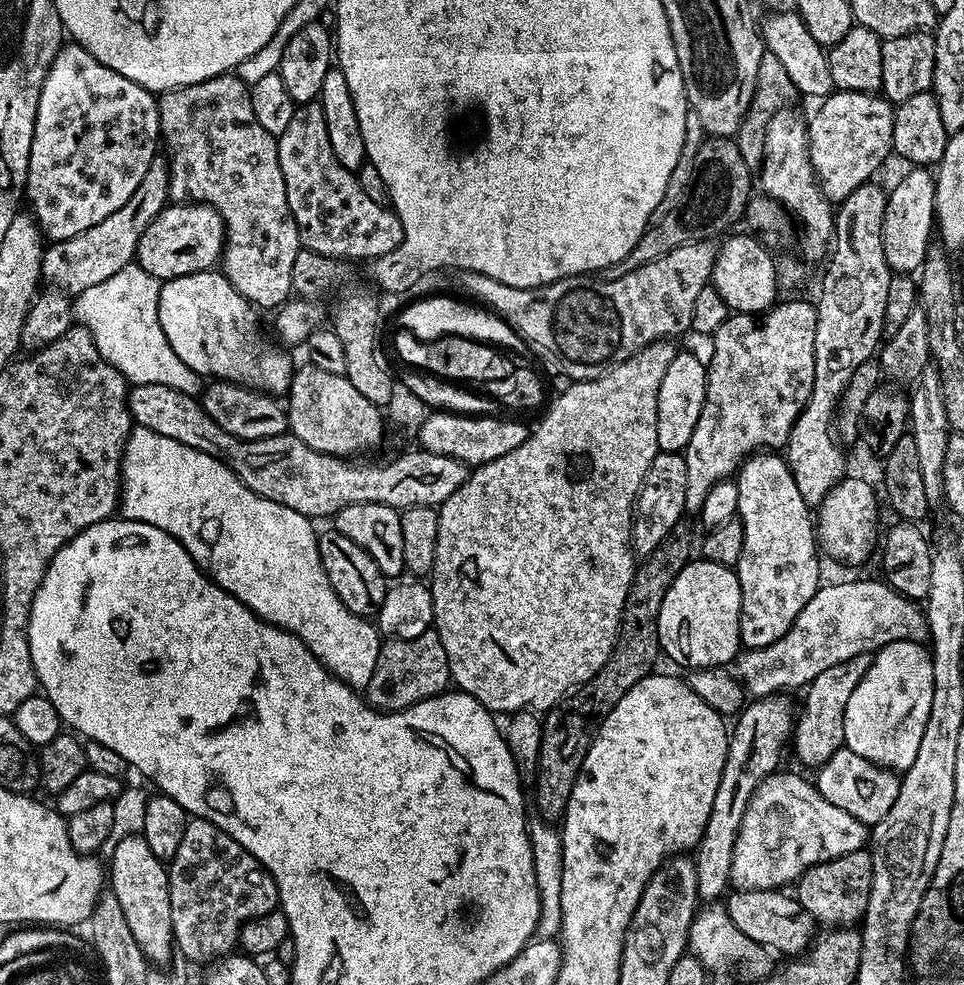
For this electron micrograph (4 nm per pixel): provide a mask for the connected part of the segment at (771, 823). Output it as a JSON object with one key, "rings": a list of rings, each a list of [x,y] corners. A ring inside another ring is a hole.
{"rings":[[[784,771],[771,772],[759,784],[746,806],[746,814],[742,814],[742,826],[738,826],[734,842],[734,858],[730,862],[728,878],[728,883],[733,889],[741,892],[780,890],[785,886],[795,885],[807,868],[813,868],[815,864],[839,856],[859,852],[869,843],[869,825],[858,822],[854,814],[846,814],[846,810],[834,806],[834,802],[826,802],[826,798],[822,798],[822,794],[811,779],[803,780],[796,772]]]}

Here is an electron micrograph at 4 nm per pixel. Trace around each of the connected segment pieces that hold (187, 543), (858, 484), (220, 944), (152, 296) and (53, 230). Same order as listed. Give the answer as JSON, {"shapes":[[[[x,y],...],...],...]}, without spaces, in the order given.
{"shapes":[[[[139,426],[133,427],[128,442],[124,445],[122,483],[118,493],[118,512],[125,520],[146,522],[150,526],[158,526],[158,530],[170,534],[188,551],[192,561],[200,567],[201,572],[210,577],[212,583],[218,585],[222,590],[226,590],[234,598],[241,600],[255,616],[260,617],[267,624],[275,624],[277,628],[284,628],[287,632],[296,635],[323,662],[325,668],[334,673],[339,680],[343,680],[345,684],[349,684],[351,688],[357,690],[367,689],[370,674],[374,674],[374,665],[378,663],[378,654],[382,643],[381,633],[375,623],[369,622],[365,617],[350,611],[330,586],[330,582],[326,578],[326,570],[322,566],[318,554],[318,542],[316,541],[318,532],[317,529],[312,529],[313,521],[309,517],[298,514],[298,510],[290,510],[290,506],[282,506],[278,502],[270,502],[270,498],[262,498],[258,494],[254,494],[254,490],[250,490],[244,485],[218,458],[214,458],[210,454],[202,454],[202,450],[194,450],[182,442],[174,442],[174,438],[166,438],[154,430]]],[[[844,477],[828,492],[816,512],[818,546],[832,560],[846,566],[864,563],[874,548],[878,524],[878,500],[873,486],[864,478]]],[[[200,817],[189,819],[183,838],[174,858],[167,865],[172,915],[172,939],[179,955],[188,962],[208,960],[215,962],[237,947],[240,928],[251,916],[277,911],[280,899],[274,878],[240,843],[209,820]]],[[[127,264],[118,274],[106,278],[106,282],[98,282],[98,286],[79,293],[74,300],[74,316],[92,331],[102,358],[120,371],[129,385],[161,384],[196,396],[201,391],[202,378],[170,350],[162,322],[158,322],[160,285],[161,281],[146,274],[139,264]]],[[[65,43],[46,74],[42,94],[38,98],[38,114],[34,118],[34,138],[30,142],[30,162],[26,178],[26,204],[27,207],[28,204],[32,207],[29,208],[31,215],[36,217],[45,237],[52,242],[74,238],[74,234],[82,234],[82,230],[90,230],[90,226],[98,226],[98,222],[102,222],[102,218],[110,218],[110,214],[114,214],[114,210],[126,206],[126,202],[130,202],[134,190],[138,190],[138,182],[142,182],[146,170],[150,170],[150,162],[158,154],[156,143],[159,145],[161,140],[160,105],[157,97],[148,89],[138,86],[138,82],[130,82],[130,78],[118,74],[118,70],[110,70],[110,66],[98,62],[98,58],[94,58],[94,54],[90,54],[81,44]]]]}

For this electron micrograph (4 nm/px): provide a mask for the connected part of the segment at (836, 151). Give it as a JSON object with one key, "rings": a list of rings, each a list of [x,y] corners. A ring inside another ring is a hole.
{"rings":[[[833,91],[832,95],[819,101],[820,109],[813,114],[808,125],[808,153],[814,166],[816,180],[824,191],[824,197],[833,202],[846,199],[858,186],[869,183],[872,176],[884,164],[887,156],[893,155],[892,139],[894,138],[894,122],[892,121],[893,105],[875,92],[841,92]]]}

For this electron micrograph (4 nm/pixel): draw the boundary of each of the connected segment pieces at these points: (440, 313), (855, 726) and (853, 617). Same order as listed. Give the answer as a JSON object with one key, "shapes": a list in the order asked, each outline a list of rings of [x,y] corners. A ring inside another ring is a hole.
{"shapes":[[[[432,296],[429,300],[416,300],[401,310],[399,327],[403,331],[414,334],[419,340],[437,340],[443,336],[465,336],[471,340],[482,340],[486,344],[499,346],[511,353],[513,357],[524,356],[530,352],[530,346],[526,341],[499,316],[483,307],[473,306],[463,299],[460,300],[451,300],[448,296]]],[[[916,646],[912,660],[888,656],[871,675],[864,676],[846,702],[844,742],[854,754],[897,773],[914,766],[932,701],[932,657],[927,647]]],[[[848,580],[832,584],[826,582],[816,589],[814,597],[806,602],[790,630],[778,642],[741,651],[734,661],[734,674],[751,697],[773,696],[788,692],[790,688],[807,687],[810,681],[827,668],[856,655],[875,652],[874,650],[898,642],[905,636],[916,640],[912,642],[923,641],[927,637],[926,616],[915,601],[901,595],[892,585],[882,580]]]]}

